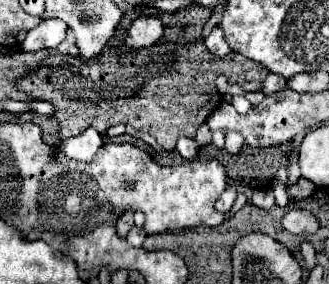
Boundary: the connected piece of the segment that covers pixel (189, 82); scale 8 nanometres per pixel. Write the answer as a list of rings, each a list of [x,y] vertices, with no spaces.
[[[199,35],[193,37],[193,41],[159,41],[151,47],[133,51],[133,55],[109,57],[109,47],[105,47],[105,53],[97,63],[81,63],[79,57],[69,55],[49,57],[31,77],[19,81],[19,89],[55,105],[57,111],[53,117],[61,123],[61,139],[81,135],[89,127],[105,135],[109,127],[129,123],[131,127],[155,137],[165,151],[173,151],[181,135],[195,137],[197,127],[221,105],[221,95],[215,85],[219,75],[237,83],[239,77],[235,79],[235,75],[241,73],[237,69],[245,69],[245,65],[249,65],[247,91],[259,89],[267,77],[263,65],[241,55],[237,55],[237,61],[243,63],[229,57],[217,59],[207,51]]]

